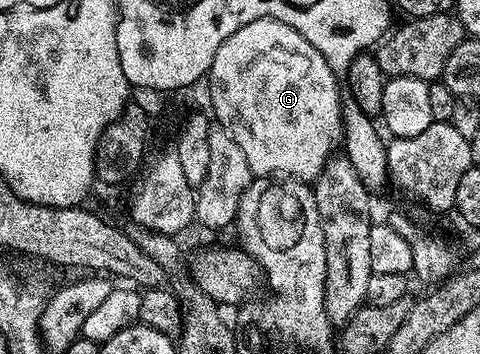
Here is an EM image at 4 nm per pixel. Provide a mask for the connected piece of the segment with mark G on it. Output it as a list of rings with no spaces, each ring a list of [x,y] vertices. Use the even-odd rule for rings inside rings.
[[[258,20],[257,22],[242,24],[240,28],[236,28],[233,34],[229,34],[229,38],[225,38],[225,42],[221,42],[221,46],[217,50],[209,69],[209,80],[210,76],[212,108],[210,108],[210,111],[213,116],[213,111],[215,111],[216,117],[214,116],[214,119],[217,121],[218,127],[227,131],[233,138],[233,142],[237,142],[237,146],[241,146],[241,151],[245,153],[245,162],[249,162],[249,170],[256,177],[270,176],[272,178],[290,178],[313,182],[323,173],[323,168],[328,160],[332,159],[334,152],[331,151],[335,147],[339,148],[344,143],[343,102],[340,81],[333,74],[333,70],[329,70],[327,59],[312,44],[305,42],[305,38],[301,38],[301,34],[297,30],[293,30],[293,26],[285,26],[285,22],[280,20]]]

